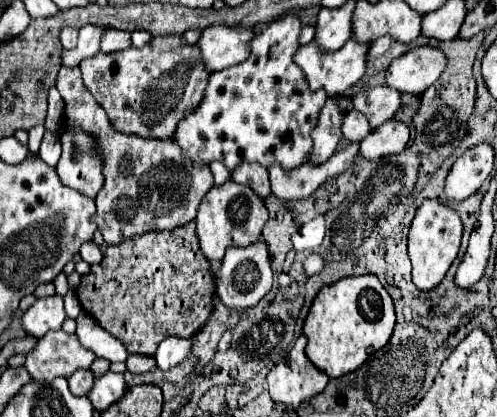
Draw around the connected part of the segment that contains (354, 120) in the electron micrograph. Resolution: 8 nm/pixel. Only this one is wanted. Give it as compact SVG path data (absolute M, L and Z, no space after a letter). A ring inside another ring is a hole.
M350 109L350 111L344 115L342 133L344 133L344 137L346 137L350 143L362 143L362 141L372 133L372 127L370 127L368 119L366 119L360 111Z

